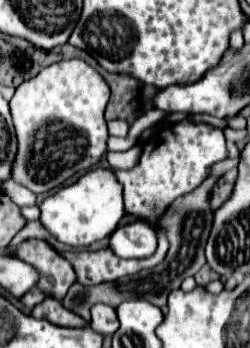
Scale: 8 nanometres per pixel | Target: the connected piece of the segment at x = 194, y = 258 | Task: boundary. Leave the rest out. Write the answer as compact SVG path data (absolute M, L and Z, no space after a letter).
M212 176L212 180L206 180L192 194L188 194L184 198L178 198L168 208L168 214L164 214L164 230L168 230L170 250L166 254L166 260L158 268L152 268L150 272L140 272L140 274L134 274L134 276L128 276L128 278L120 278L116 282L104 282L104 284L98 284L98 286L74 284L72 290L68 290L68 294L62 300L64 308L76 312L78 316L82 316L88 322L90 322L90 308L98 302L104 302L104 304L116 308L118 304L122 304L126 300L148 300L154 306L162 308L166 304L168 292L178 290L186 276L194 276L206 264L204 246L206 246L206 240L210 236L212 220L214 220L214 210L210 208L210 194L212 194L212 188L216 186L216 180L218 178Z

